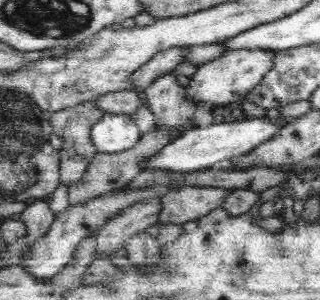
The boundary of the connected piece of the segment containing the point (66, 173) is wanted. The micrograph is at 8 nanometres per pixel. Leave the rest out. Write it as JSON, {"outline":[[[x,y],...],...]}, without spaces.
{"outline":[[[88,101],[61,111],[50,113],[50,125],[53,132],[61,137],[62,147],[60,153],[60,184],[70,187],[83,178],[87,172],[89,163],[97,154],[95,145],[91,140],[91,129],[93,125],[103,118],[104,112],[98,109],[94,101]]]}

